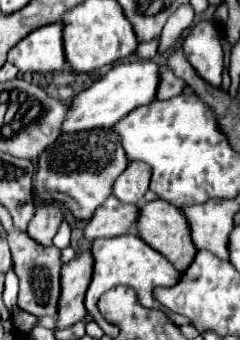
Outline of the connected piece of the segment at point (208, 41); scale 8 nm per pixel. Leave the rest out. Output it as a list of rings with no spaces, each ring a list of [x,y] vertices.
[[[200,21],[184,39],[184,57],[212,87],[220,87],[224,69],[224,53],[216,29],[214,23]]]

